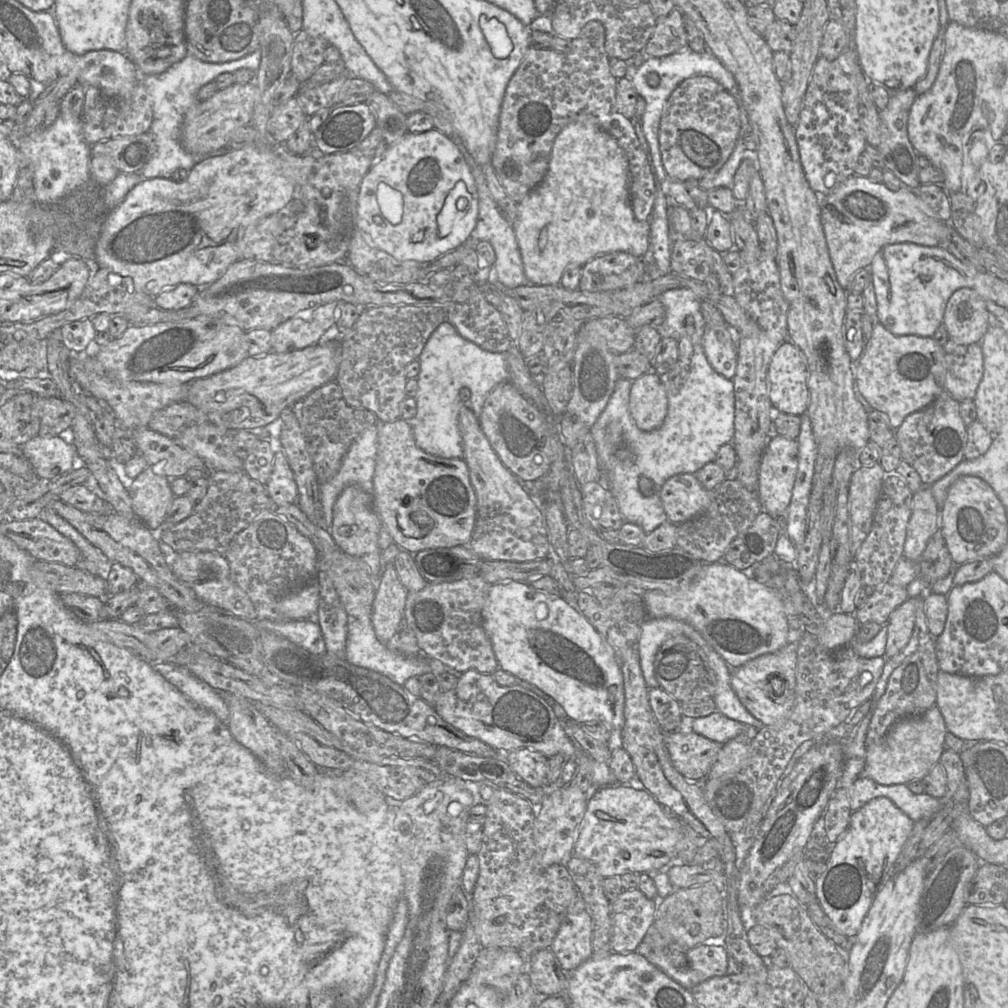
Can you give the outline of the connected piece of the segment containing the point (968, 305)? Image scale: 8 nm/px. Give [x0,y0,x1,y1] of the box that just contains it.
[943,287,990,343]

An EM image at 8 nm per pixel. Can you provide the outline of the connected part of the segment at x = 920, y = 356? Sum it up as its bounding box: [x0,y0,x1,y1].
[855,322,944,429]

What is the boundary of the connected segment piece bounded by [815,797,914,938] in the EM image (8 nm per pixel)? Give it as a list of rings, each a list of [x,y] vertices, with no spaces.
[[[886,797],[870,800],[853,811],[843,836],[831,847],[825,870],[816,884],[817,901],[836,929],[848,938],[855,938],[877,891],[890,877],[890,868],[902,851],[912,821]]]

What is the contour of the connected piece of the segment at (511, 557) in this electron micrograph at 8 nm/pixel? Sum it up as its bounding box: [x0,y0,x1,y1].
[459,406,551,562]

